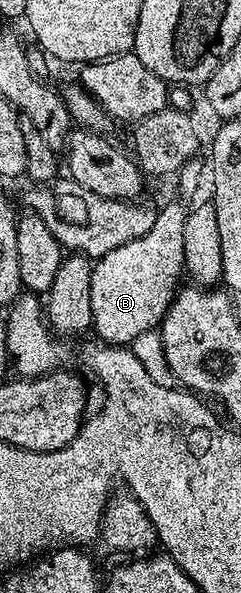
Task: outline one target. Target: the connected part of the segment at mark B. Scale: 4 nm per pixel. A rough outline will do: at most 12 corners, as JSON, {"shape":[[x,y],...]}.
{"shape":[[189,204],[97,258],[93,332],[130,345],[155,330],[184,275]]}

